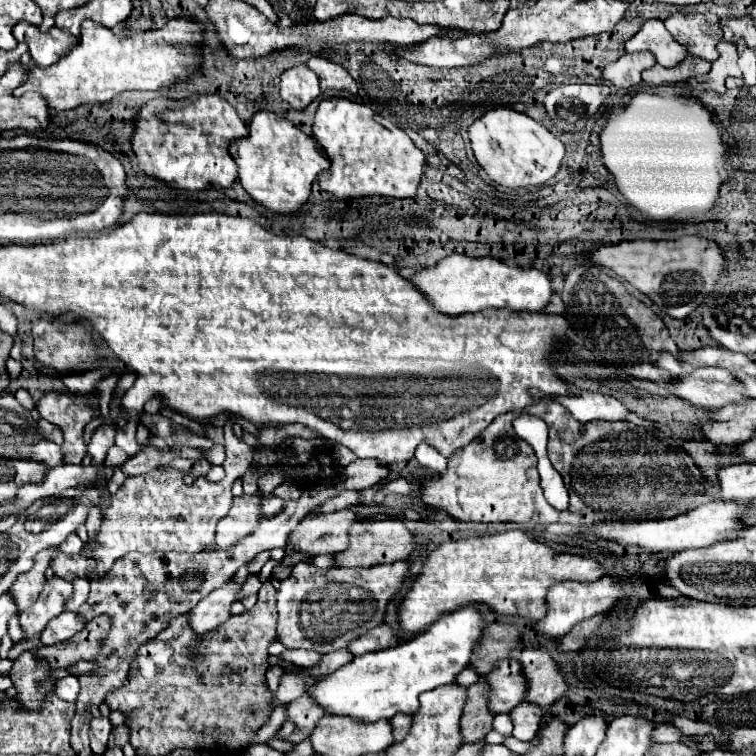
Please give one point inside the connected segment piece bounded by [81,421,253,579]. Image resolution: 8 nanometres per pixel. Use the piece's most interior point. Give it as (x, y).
(155, 512)

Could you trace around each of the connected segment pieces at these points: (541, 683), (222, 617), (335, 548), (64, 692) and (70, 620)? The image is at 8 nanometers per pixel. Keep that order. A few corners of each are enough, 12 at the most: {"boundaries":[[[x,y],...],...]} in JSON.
{"boundaries":[[[547,647],[511,657],[525,665],[529,697],[547,709],[567,693],[567,681]],[[229,579],[193,611],[197,635],[217,629],[231,617],[241,583]],[[351,509],[307,515],[291,541],[301,553],[341,553],[359,519]],[[75,675],[59,679],[59,699],[75,703],[79,681]],[[73,611],[55,617],[41,633],[45,645],[69,641],[87,625]]]}

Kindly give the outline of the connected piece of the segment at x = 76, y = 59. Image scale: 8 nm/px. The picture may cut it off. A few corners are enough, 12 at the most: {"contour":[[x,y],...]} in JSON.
{"contour":[[183,17],[115,35],[85,21],[15,97],[53,111],[169,87],[199,67],[203,27]]}

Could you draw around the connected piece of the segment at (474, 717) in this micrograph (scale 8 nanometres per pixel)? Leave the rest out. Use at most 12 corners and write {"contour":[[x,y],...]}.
{"contour":[[489,681],[469,687],[461,719],[465,741],[483,739],[493,727]]}

